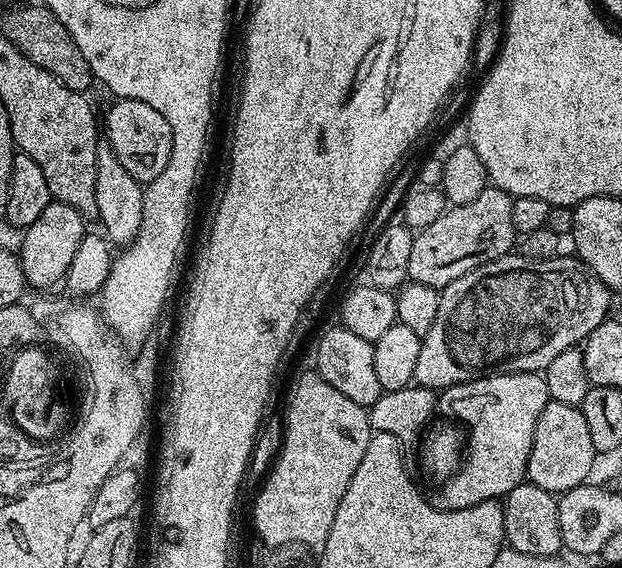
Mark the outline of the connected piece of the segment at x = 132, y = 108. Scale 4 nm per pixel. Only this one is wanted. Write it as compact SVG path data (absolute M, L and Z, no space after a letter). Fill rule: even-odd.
M121 99L113 103L115 105L106 113L106 121L104 117L105 140L110 142L116 159L124 163L128 175L148 183L156 179L164 167L168 167L168 155L172 155L172 127L168 127L164 115L160 115L160 111L155 111L153 107L148 107L148 103Z

